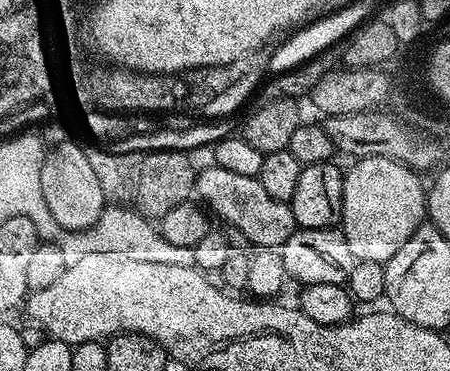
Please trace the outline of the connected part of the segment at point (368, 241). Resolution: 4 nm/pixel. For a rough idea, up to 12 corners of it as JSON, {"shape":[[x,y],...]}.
{"shape":[[385,156],[344,175],[342,234],[387,263],[426,219],[426,187]]}

